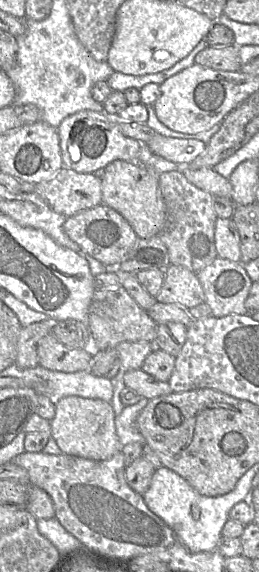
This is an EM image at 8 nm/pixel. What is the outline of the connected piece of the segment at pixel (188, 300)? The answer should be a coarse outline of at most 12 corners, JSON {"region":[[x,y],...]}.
{"region":[[171,264],[155,298],[187,310],[205,302],[196,272]]}

